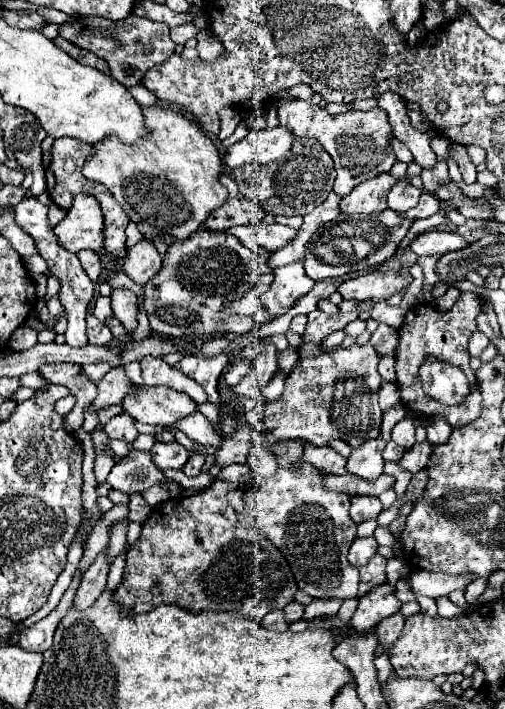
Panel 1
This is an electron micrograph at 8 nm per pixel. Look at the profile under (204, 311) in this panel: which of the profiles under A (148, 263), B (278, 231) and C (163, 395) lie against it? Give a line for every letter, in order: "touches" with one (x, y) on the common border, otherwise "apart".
A: touches (156, 274)
B: touches (245, 244)
C: apart

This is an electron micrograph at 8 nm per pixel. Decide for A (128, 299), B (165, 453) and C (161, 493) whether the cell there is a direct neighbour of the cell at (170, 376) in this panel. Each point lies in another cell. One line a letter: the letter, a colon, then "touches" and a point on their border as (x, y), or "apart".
A: apart
B: apart
C: apart

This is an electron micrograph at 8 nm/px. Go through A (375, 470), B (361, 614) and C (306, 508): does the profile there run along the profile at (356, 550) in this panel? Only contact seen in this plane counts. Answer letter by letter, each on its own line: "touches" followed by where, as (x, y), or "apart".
A: apart
B: apart
C: touches (347, 555)

